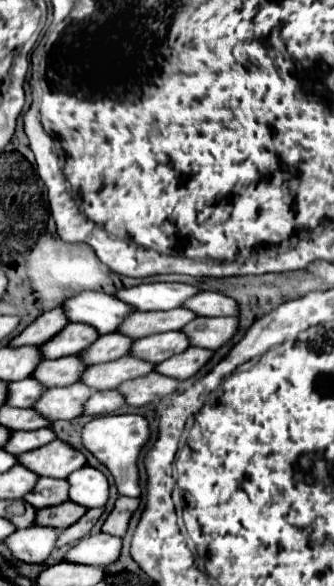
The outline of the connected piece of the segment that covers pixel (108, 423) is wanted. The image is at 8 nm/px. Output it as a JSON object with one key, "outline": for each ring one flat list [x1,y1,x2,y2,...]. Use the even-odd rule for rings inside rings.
{"outline":[[101,415,89,421,83,427,83,445,113,473,117,489,121,495,127,497,139,497,141,495,141,485,139,485,139,467,137,459,147,445,151,437,149,423,143,415]]}

